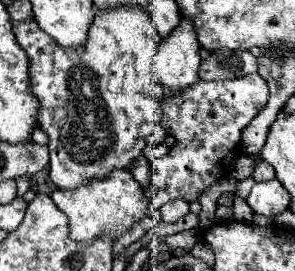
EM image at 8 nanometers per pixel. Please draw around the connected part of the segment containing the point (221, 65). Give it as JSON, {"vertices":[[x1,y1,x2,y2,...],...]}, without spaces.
{"vertices":[[215,51,211,53,199,69,199,77,205,81,223,81,223,79,237,79,249,73,255,73,259,61,253,53,245,51]]}

